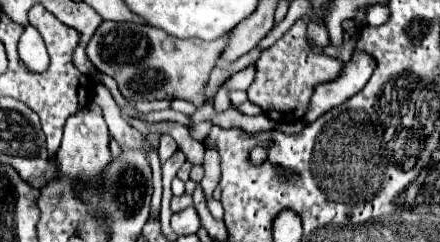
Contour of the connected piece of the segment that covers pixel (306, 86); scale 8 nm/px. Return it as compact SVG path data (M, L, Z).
M299 18L291 26L291 30L281 40L277 40L271 48L263 50L259 60L255 62L257 74L255 74L255 80L249 86L247 94L249 94L249 100L253 104L261 106L263 112L275 122L301 120L307 110L313 88L317 84L323 84L323 82L337 78L337 74L341 72L339 60L329 58L329 56L309 48L309 44L305 42L305 28L307 28L307 20Z

